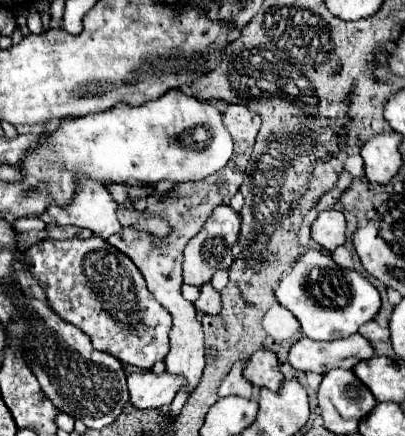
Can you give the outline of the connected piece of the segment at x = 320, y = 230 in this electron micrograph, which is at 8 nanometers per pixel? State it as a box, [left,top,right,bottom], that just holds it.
[311,210,345,252]

